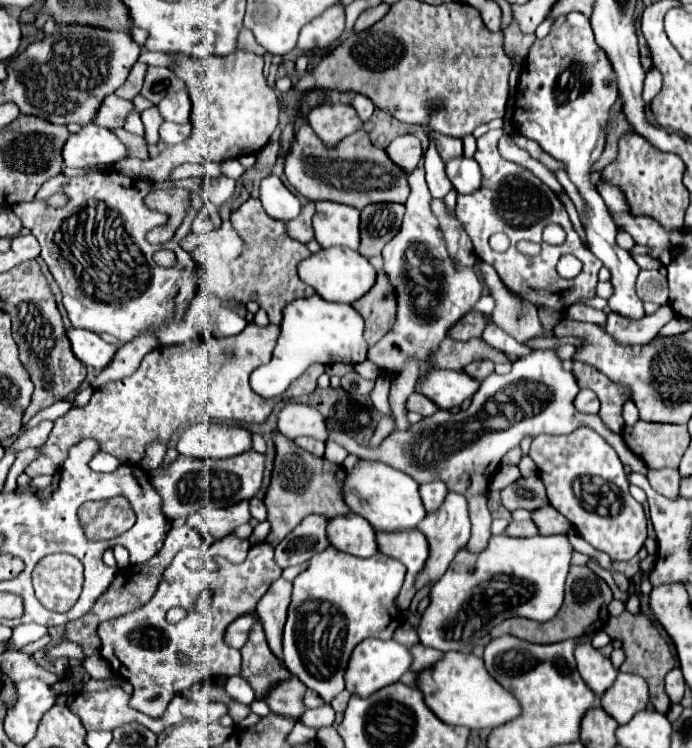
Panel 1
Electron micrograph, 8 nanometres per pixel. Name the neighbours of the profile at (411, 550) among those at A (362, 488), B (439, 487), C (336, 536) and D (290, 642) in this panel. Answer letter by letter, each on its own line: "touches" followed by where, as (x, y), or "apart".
A: touches (396, 531)
B: apart
C: touches (376, 541)
D: touches (404, 578)

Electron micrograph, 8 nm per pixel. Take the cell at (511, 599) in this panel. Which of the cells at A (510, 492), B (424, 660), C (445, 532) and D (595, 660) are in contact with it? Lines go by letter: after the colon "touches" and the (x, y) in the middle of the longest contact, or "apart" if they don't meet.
A: apart
B: touches (430, 646)
C: touches (449, 565)
D: apart

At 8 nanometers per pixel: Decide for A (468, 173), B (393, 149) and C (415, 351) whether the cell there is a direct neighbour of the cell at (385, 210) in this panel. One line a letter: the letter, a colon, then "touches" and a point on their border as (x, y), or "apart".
A: apart
B: apart
C: touches (397, 231)

